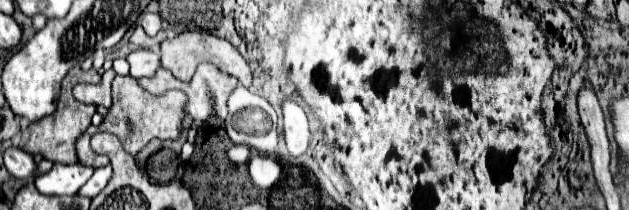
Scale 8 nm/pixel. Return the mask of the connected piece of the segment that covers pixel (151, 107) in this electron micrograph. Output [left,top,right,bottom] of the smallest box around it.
[106,76,184,156]

